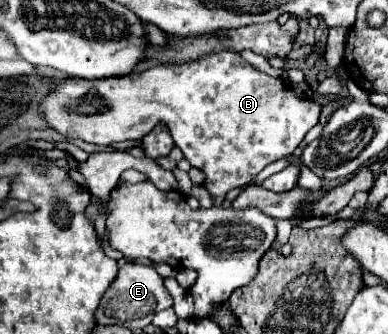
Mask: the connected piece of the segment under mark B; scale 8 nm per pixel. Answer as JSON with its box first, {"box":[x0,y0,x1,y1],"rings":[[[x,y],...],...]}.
{"box":[39,51,323,205],"rings":[[[229,51],[215,53],[211,57],[201,57],[197,61],[185,63],[185,65],[159,65],[159,67],[147,69],[143,73],[133,73],[131,77],[127,75],[127,77],[111,77],[111,79],[99,79],[99,81],[85,81],[85,79],[71,79],[71,77],[67,77],[67,79],[49,79],[49,93],[43,97],[43,101],[39,105],[41,115],[45,117],[45,121],[47,121],[47,125],[51,129],[55,129],[57,133],[61,133],[67,139],[83,139],[87,143],[97,143],[97,145],[111,145],[111,143],[121,143],[121,141],[143,139],[159,121],[163,121],[171,129],[171,137],[173,137],[175,145],[183,151],[183,155],[191,163],[191,167],[197,167],[207,175],[203,185],[213,195],[215,205],[221,205],[225,195],[231,189],[249,185],[259,175],[259,171],[263,171],[263,167],[267,167],[269,163],[295,153],[295,149],[301,145],[301,141],[307,135],[307,131],[317,125],[319,115],[321,115],[321,107],[323,105],[319,105],[317,101],[301,101],[301,99],[297,99],[293,89],[291,89],[291,85],[285,85],[285,83],[281,83],[281,81],[277,81],[277,79],[253,69],[247,61],[243,61],[243,57],[239,53],[229,53]]]}

